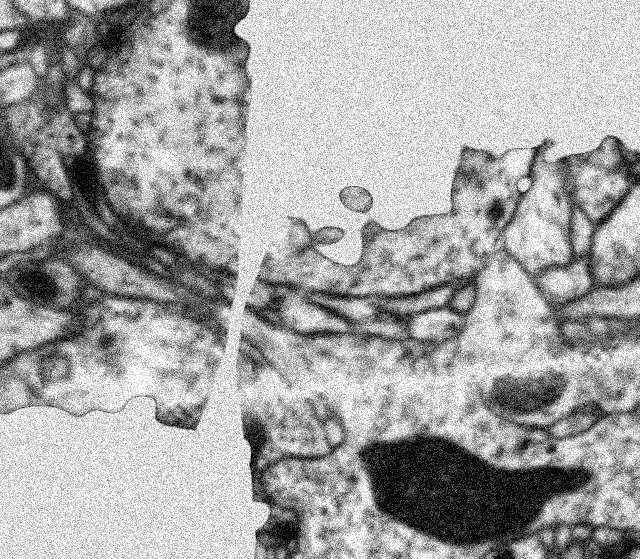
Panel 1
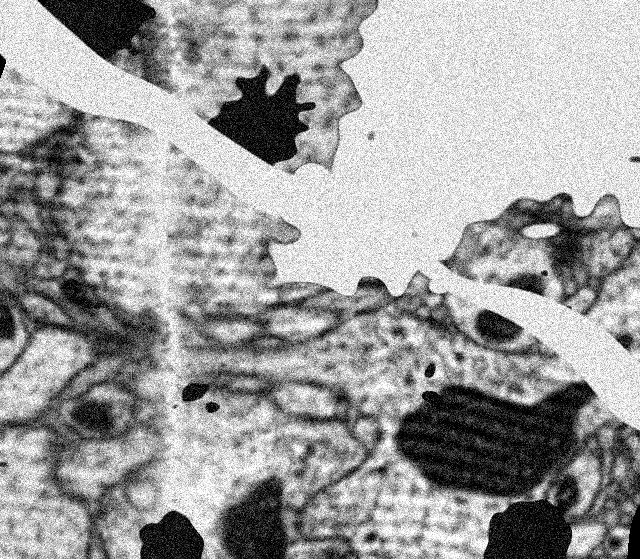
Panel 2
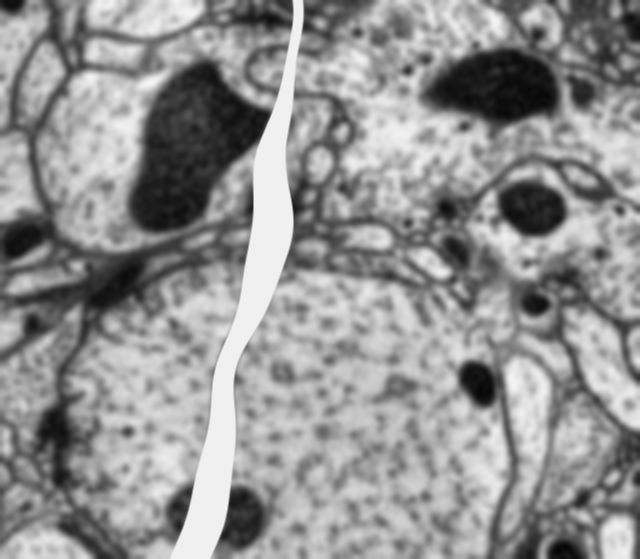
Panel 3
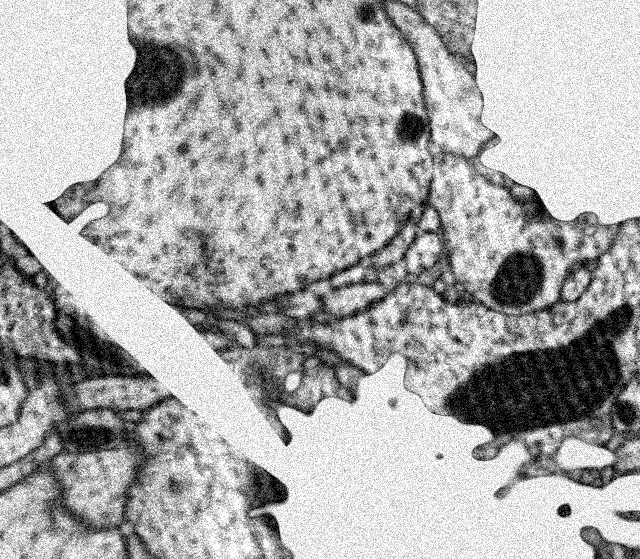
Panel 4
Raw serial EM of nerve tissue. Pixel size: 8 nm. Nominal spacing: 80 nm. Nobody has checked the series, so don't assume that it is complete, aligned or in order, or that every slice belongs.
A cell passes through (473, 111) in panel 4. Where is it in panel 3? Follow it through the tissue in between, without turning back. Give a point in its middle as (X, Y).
(528, 390)

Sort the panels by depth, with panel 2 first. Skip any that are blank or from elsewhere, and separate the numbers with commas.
2, 1, 4, 3

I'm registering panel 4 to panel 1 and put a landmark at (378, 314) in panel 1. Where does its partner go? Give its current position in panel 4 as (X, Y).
(383, 269)

